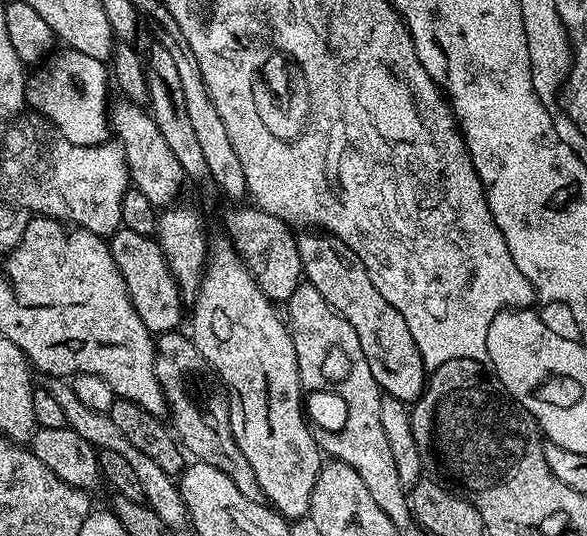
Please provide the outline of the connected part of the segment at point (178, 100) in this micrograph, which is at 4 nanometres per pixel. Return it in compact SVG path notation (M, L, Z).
M157 41L151 42L150 52L145 52L144 62L148 81L148 97L150 98L148 110L150 116L156 121L156 129L160 129L165 143L168 144L168 149L172 149L172 154L176 156L176 161L180 161L180 169L184 169L187 180L191 184L199 183L208 194L217 196L219 189L210 179L208 164L204 161L204 153L200 150L192 121L188 118L184 89L180 86L176 64L172 61L168 49L161 47Z

